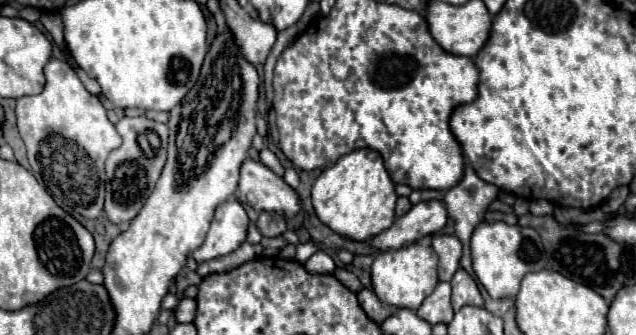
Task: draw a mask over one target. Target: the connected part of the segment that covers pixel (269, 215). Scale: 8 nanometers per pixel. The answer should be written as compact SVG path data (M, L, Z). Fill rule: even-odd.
M261 212L257 226L263 236L279 236L287 230L287 222L279 212Z

